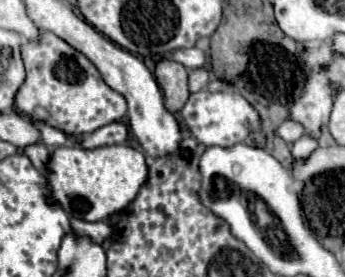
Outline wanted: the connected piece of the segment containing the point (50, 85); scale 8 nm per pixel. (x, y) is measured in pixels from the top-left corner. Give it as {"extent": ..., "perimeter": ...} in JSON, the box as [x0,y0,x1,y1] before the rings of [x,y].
{"extent":[17,31,127,135],"perimeter":[[[43,31],[39,41],[27,41],[21,51],[27,79],[17,93],[17,107],[33,119],[67,135],[81,135],[121,121],[127,113],[127,101],[103,81],[97,67],[57,35]]]}

